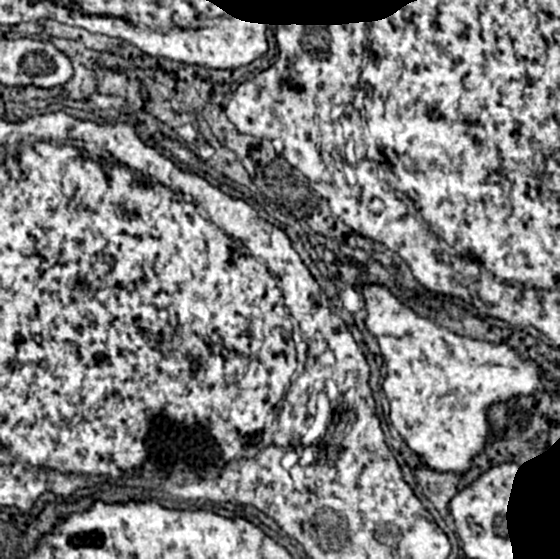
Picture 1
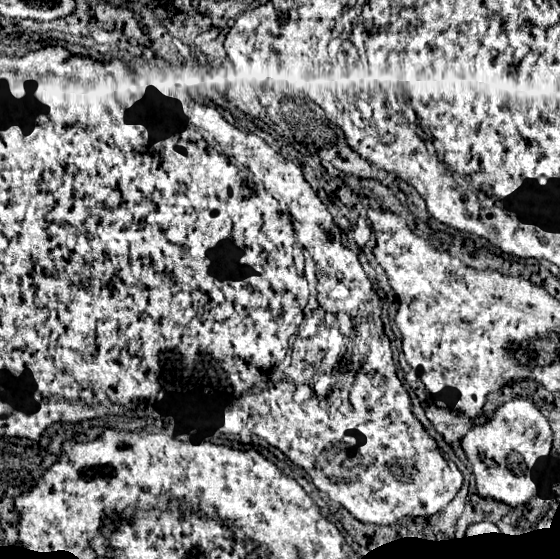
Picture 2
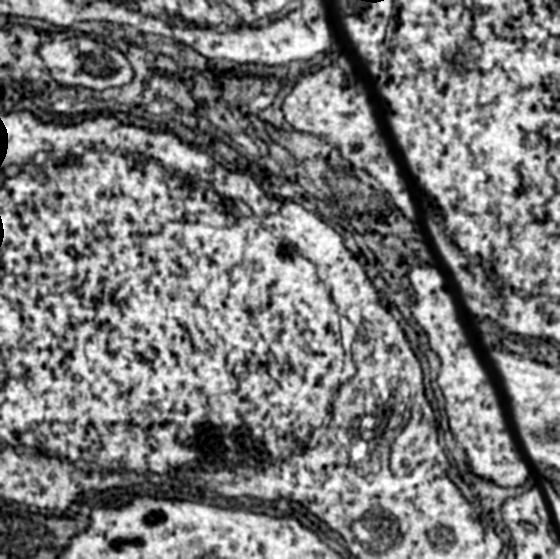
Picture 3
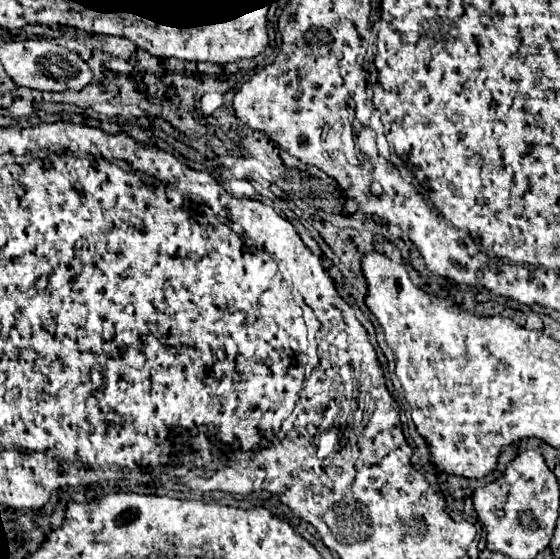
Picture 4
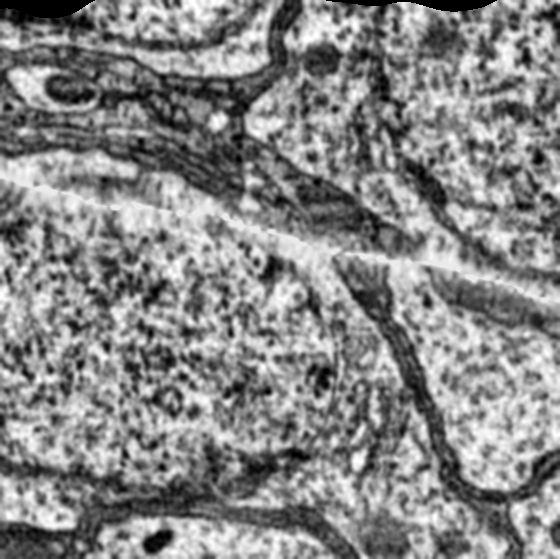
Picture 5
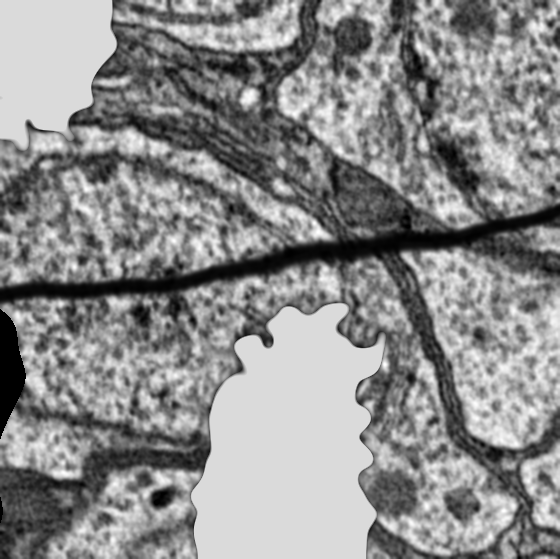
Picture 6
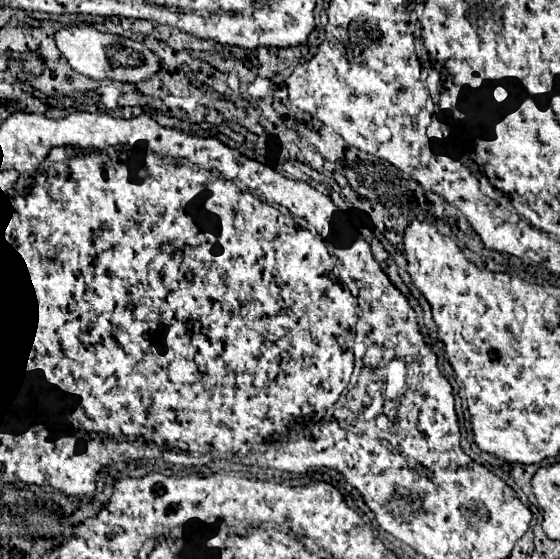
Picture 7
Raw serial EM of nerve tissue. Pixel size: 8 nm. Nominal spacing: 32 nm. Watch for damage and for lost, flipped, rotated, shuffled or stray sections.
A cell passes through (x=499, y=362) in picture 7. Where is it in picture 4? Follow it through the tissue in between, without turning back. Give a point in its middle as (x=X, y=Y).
(x=473, y=384)

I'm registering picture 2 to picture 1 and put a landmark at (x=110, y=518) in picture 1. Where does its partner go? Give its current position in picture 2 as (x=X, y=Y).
(x=123, y=451)

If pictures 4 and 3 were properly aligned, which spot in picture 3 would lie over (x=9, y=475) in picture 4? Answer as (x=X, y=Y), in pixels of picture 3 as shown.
(x=32, y=475)

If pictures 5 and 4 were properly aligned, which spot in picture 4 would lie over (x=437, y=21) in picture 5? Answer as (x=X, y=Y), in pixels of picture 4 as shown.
(x=433, y=9)

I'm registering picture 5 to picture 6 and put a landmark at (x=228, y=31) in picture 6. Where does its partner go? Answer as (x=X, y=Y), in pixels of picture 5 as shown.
(x=196, y=57)

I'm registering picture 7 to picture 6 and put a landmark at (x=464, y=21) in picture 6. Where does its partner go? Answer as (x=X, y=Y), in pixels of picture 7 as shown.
(x=476, y=14)

